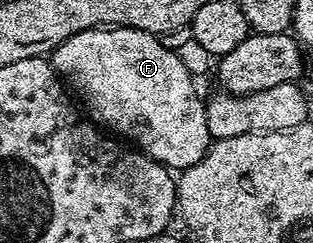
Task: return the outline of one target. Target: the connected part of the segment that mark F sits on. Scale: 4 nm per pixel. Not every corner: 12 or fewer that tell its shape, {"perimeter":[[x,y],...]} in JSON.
{"perimeter":[[116,25],[52,64],[89,120],[167,169],[212,144],[175,50]]}

